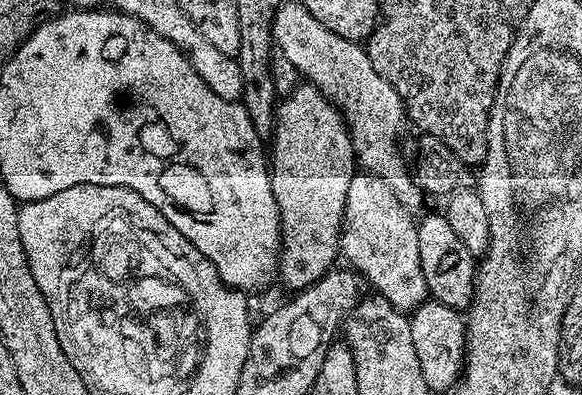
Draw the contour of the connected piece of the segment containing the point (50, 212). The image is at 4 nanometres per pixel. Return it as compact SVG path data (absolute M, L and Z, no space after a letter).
M76 184L72 188L64 188L64 192L56 192L56 196L19 205L20 244L24 244L36 284L40 284L44 294L50 294L54 302L58 302L58 261L66 252L62 250L77 252L83 249L89 232L106 221L106 212L112 212L112 216L123 214L137 222L146 222L152 214L150 205L140 196L140 192L104 184Z

